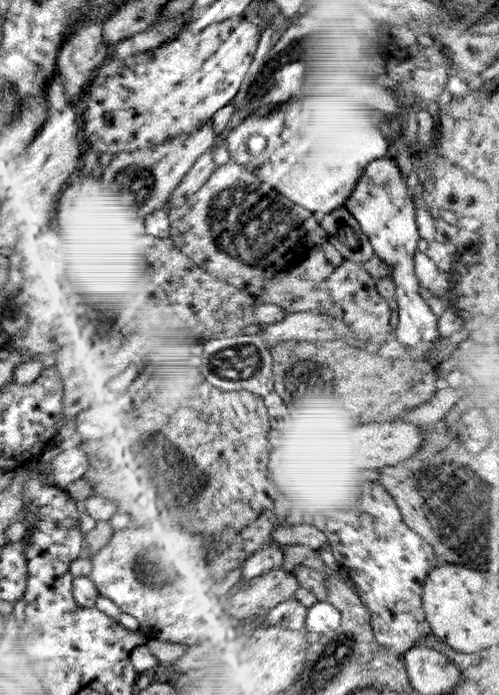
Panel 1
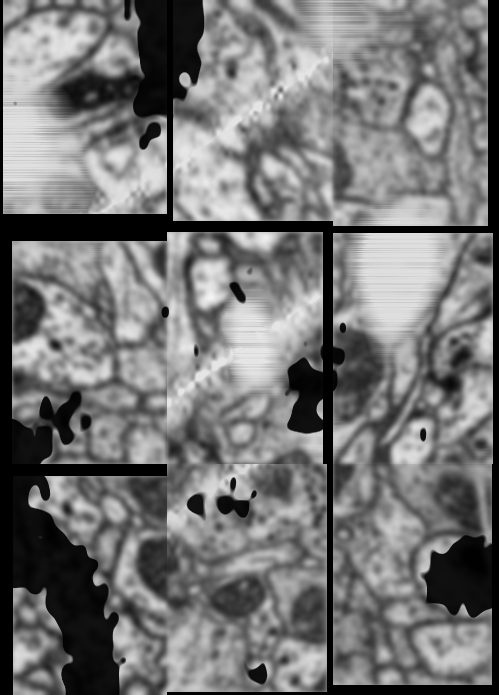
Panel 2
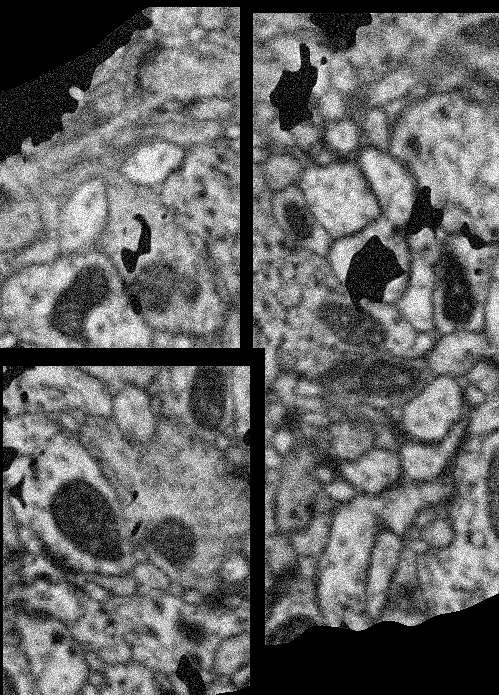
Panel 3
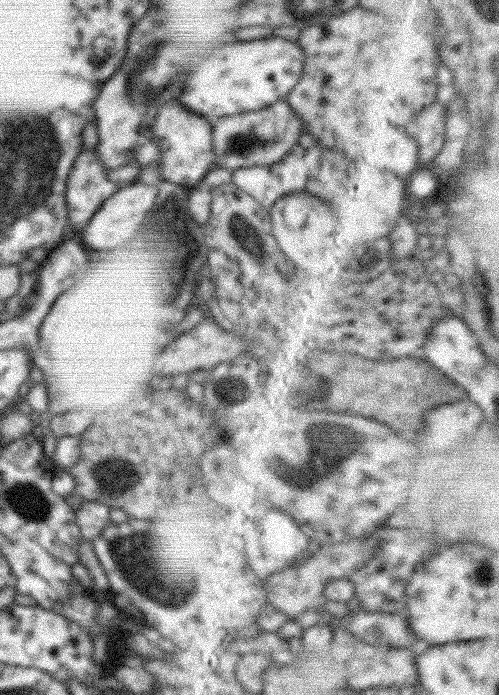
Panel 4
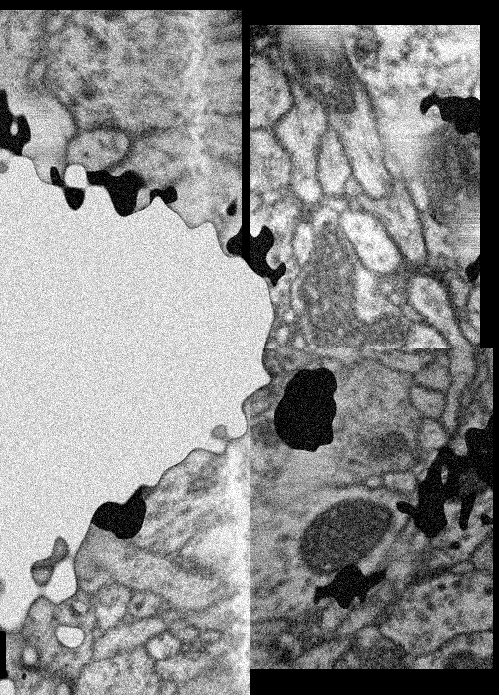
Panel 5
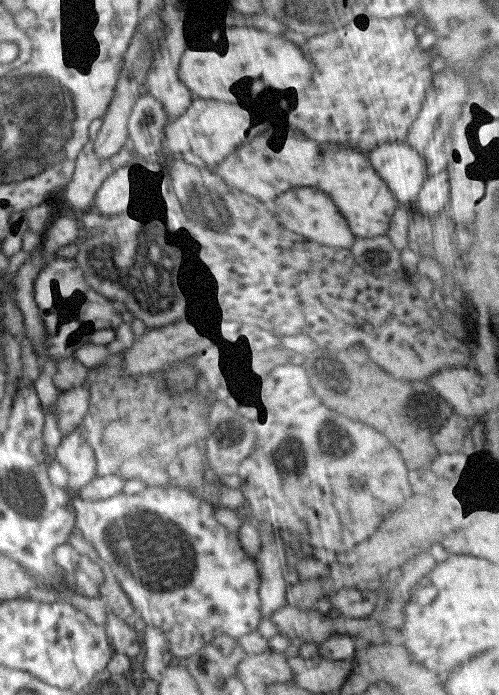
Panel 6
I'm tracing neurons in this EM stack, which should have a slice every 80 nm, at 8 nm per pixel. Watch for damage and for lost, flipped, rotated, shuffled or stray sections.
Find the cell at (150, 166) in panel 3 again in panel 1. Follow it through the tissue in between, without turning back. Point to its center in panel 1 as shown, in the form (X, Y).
(382, 208)

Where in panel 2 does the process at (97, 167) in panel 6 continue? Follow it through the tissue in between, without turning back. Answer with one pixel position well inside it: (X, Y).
(404, 354)

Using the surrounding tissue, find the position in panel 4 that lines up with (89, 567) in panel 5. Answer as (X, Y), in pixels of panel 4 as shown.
(413, 546)

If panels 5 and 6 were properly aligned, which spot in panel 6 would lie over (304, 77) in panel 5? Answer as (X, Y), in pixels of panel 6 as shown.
(161, 52)

